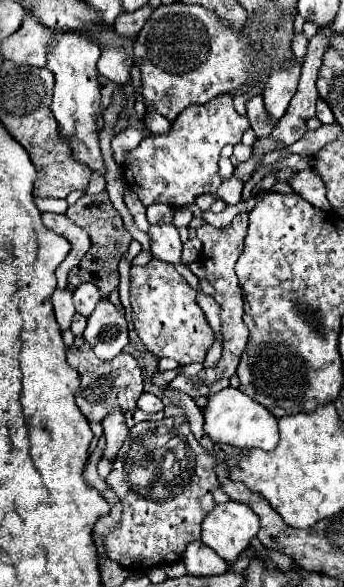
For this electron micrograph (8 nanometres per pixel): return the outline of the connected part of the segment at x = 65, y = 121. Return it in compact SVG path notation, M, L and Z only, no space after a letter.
M52 31L52 39L48 41L48 63L46 67L54 73L54 103L52 113L60 125L60 133L70 141L72 151L78 161L86 163L92 171L104 173L104 161L98 147L96 133L96 117L102 113L100 107L100 83L96 81L96 61L100 57L100 45L94 37L86 33L56 33Z

